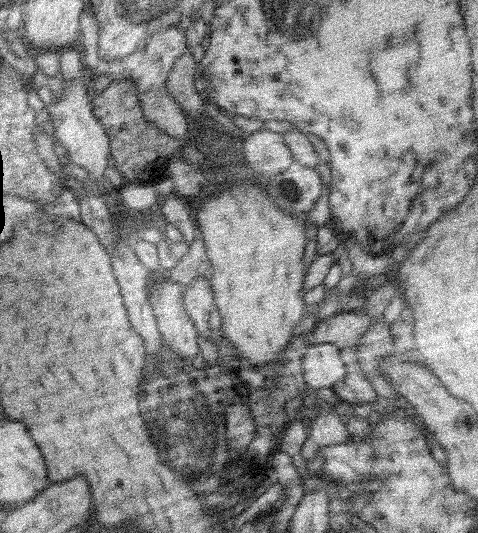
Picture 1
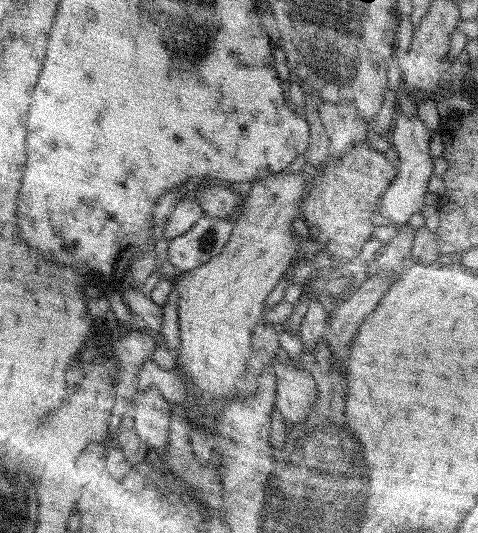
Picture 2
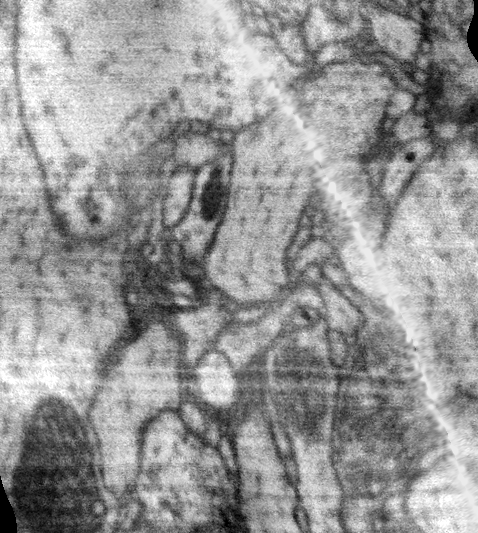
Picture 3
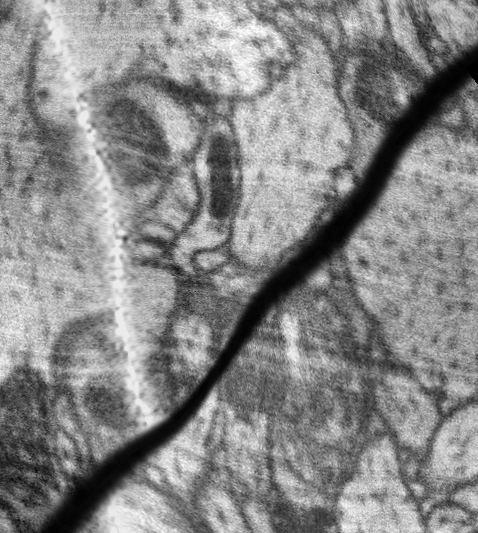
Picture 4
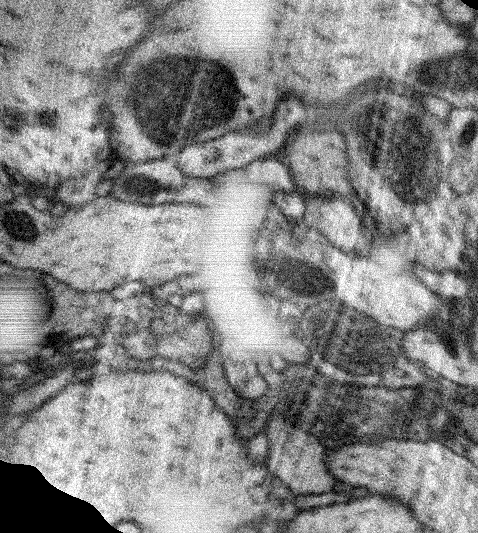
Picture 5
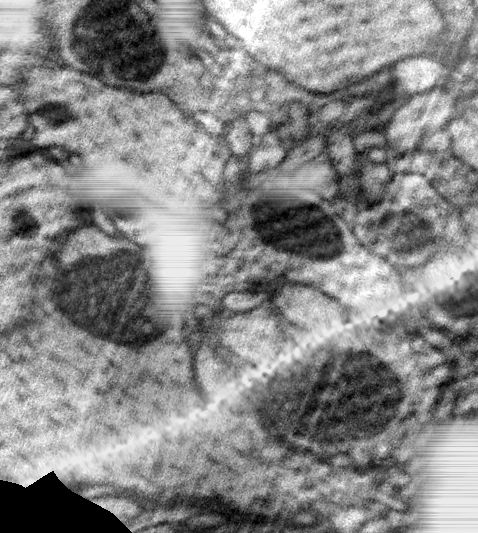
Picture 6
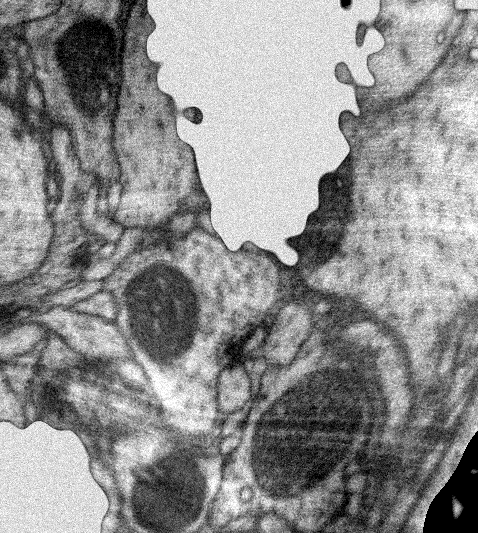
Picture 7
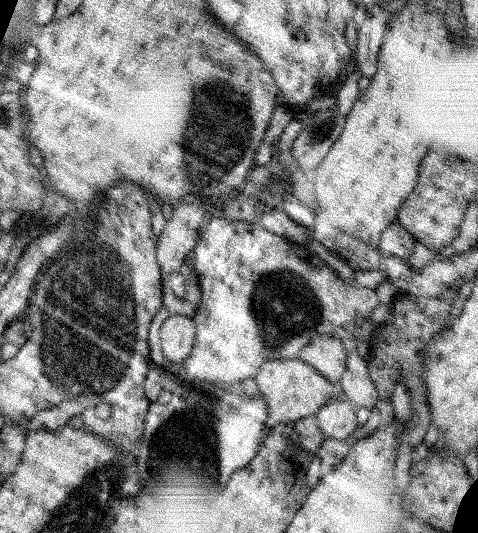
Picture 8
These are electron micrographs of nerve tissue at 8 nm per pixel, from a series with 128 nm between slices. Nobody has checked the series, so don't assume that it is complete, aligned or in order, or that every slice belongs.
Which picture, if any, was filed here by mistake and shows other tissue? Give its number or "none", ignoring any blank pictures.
none

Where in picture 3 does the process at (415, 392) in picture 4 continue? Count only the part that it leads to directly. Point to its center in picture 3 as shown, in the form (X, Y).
(472, 423)

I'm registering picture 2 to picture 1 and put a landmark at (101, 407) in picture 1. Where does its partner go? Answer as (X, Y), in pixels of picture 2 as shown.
(399, 481)

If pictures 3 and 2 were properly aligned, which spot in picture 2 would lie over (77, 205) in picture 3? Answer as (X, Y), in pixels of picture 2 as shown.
(57, 206)

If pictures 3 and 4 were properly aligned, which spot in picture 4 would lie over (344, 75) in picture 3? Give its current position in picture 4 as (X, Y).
(373, 96)

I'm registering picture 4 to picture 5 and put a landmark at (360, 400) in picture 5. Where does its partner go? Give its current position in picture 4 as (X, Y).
(302, 410)

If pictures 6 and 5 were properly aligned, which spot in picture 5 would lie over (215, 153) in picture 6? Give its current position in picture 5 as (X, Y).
(153, 273)

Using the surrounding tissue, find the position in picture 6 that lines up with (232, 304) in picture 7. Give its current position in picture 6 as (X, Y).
(234, 271)

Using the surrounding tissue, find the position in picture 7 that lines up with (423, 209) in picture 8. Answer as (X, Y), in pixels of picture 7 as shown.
(99, 122)

